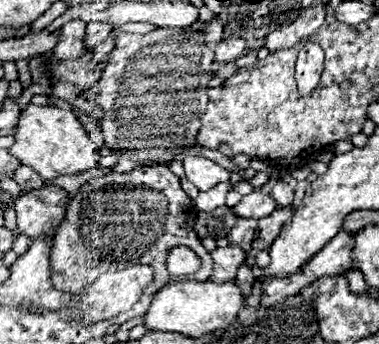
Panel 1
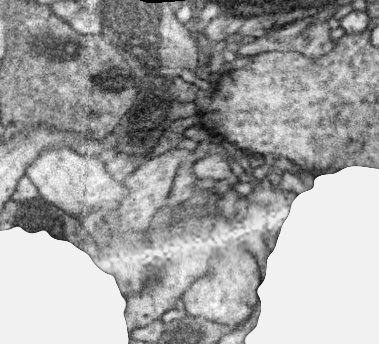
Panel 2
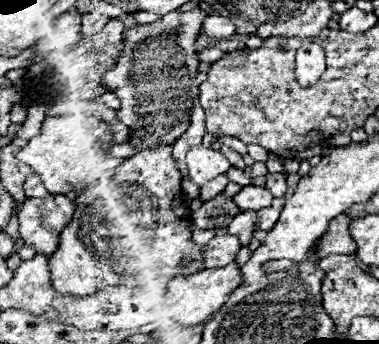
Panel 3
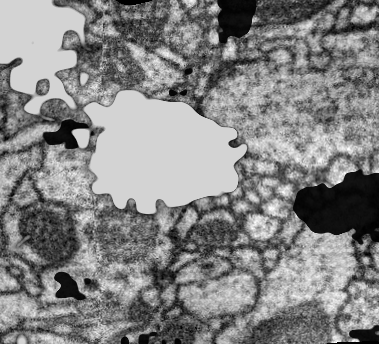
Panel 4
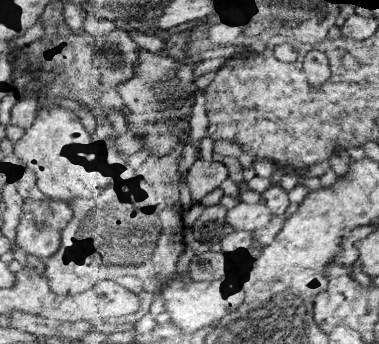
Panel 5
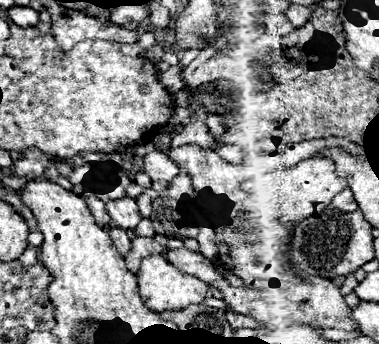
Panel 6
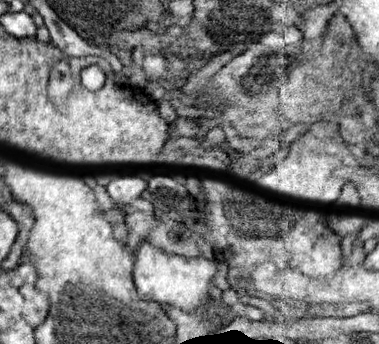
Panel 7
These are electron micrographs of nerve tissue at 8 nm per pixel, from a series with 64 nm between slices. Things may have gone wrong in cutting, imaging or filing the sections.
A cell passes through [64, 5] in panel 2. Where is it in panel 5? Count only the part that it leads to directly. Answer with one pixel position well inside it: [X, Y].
[75, 16]

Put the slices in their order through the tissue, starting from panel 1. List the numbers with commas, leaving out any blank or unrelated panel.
1, 3, 5, 7, 4, 6, 2

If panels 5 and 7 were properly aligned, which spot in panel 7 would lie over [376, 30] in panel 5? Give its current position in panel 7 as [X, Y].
[1, 28]

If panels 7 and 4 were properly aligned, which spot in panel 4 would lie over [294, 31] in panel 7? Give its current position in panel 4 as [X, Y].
[94, 24]

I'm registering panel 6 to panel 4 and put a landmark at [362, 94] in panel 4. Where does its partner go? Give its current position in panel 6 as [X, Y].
[13, 92]

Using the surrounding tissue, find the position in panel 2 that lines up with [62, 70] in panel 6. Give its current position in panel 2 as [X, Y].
[310, 79]

